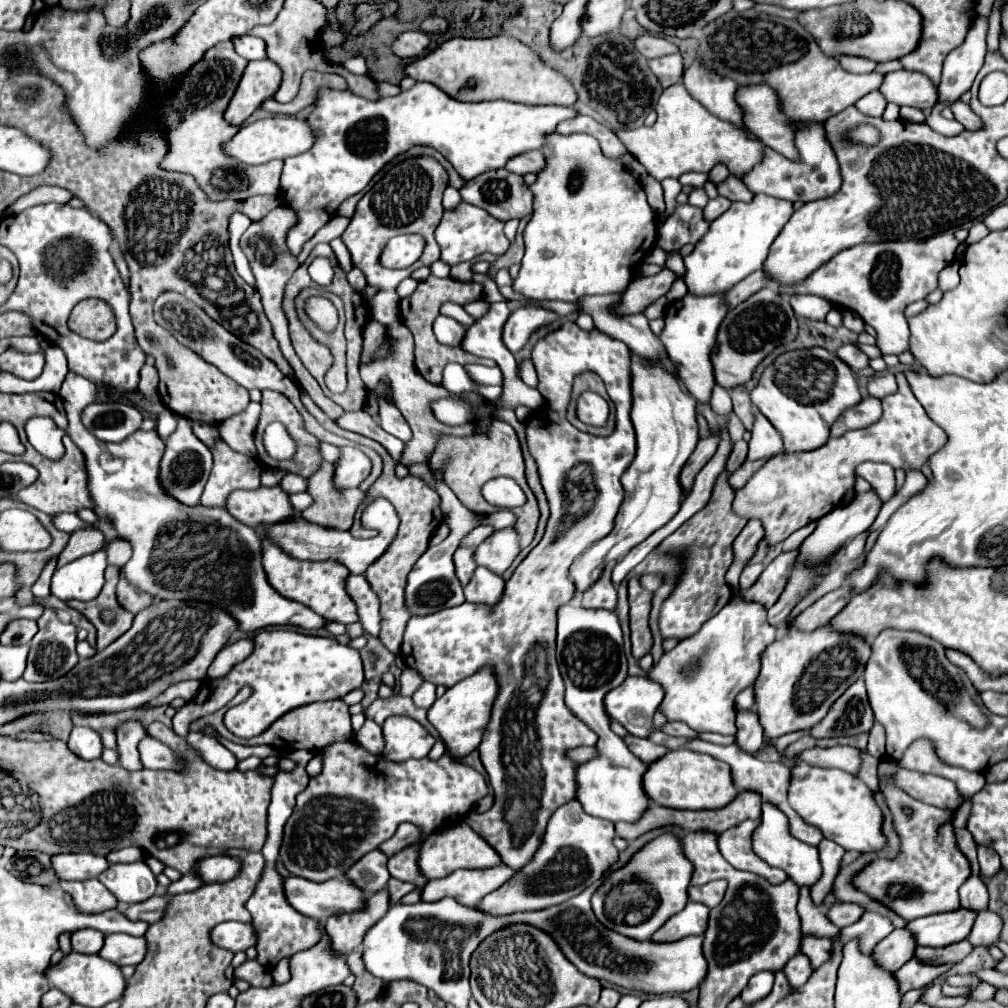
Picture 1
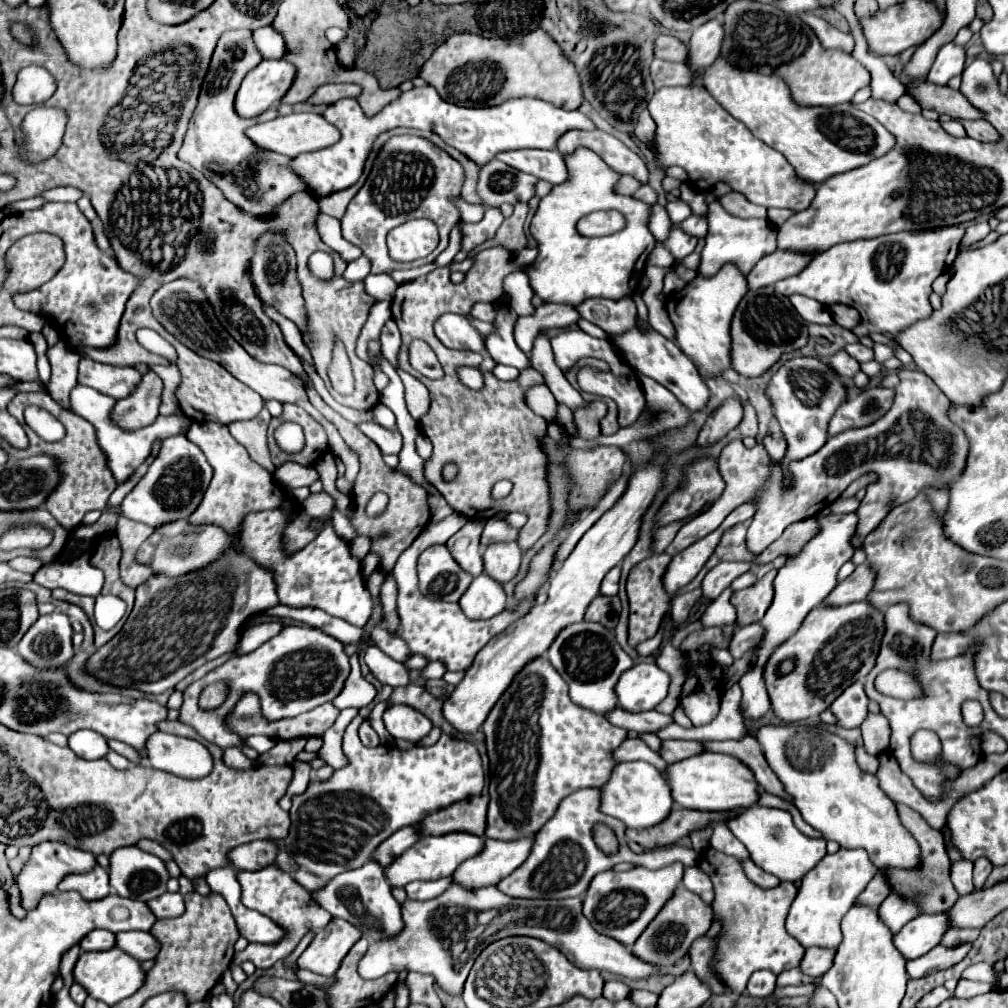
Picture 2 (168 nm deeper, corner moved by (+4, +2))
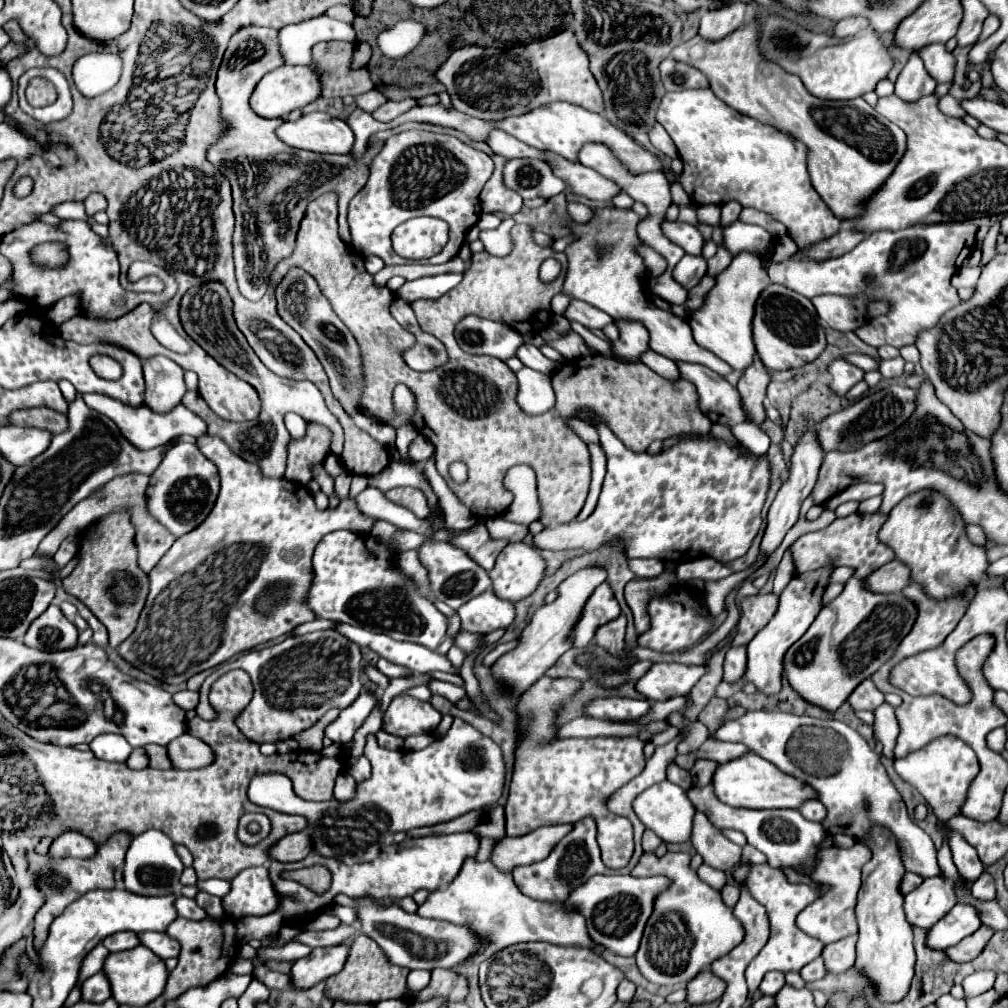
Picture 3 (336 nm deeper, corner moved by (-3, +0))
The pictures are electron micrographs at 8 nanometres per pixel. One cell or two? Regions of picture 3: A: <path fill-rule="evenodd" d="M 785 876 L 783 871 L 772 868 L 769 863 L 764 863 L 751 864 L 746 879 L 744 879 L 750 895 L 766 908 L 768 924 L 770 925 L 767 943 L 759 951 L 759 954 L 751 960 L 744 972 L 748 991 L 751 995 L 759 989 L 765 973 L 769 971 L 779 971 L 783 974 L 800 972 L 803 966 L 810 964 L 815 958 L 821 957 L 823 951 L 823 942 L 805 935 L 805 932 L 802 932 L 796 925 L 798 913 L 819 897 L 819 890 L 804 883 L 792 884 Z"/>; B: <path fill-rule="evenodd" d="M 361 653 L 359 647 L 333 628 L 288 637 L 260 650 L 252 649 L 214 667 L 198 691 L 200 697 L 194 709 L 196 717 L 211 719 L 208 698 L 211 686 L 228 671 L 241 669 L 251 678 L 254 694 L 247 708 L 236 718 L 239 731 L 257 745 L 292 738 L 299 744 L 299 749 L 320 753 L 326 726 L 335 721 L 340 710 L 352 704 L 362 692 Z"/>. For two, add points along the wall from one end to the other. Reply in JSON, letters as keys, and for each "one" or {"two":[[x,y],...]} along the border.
{"A":"one","B":{"two":[[340,709],[338,707],[331,707],[309,727],[296,732],[291,737]]}}

